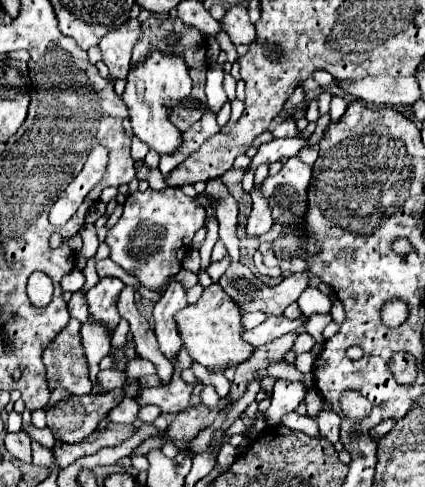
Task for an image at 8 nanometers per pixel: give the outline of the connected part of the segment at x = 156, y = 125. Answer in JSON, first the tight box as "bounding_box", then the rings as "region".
{"bounding_box":[122,50,192,154],"region":[[[152,50],[142,62],[130,68],[122,100],[128,108],[128,118],[134,134],[150,148],[154,148],[158,154],[172,154],[174,150],[180,148],[180,130],[168,120],[168,116],[172,106],[190,96],[190,90],[192,78],[188,74],[184,56],[180,54]]]}

